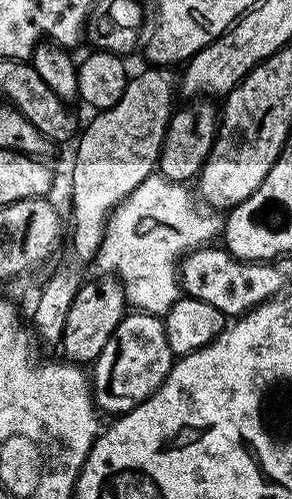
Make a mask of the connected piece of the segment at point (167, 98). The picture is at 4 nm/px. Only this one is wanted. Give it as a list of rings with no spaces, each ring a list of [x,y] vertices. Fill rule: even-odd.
[[[148,66],[145,72],[140,72],[129,79],[126,90],[122,90],[122,98],[114,102],[114,106],[97,111],[96,116],[88,125],[83,125],[76,144],[76,157],[72,160],[72,224],[70,220],[70,236],[72,232],[72,256],[77,260],[68,260],[60,264],[48,276],[48,281],[40,288],[36,296],[36,305],[32,308],[30,328],[35,339],[41,345],[59,345],[64,339],[66,317],[70,315],[70,306],[74,306],[74,294],[78,294],[81,284],[85,283],[84,268],[81,264],[91,265],[96,259],[96,251],[104,237],[108,218],[112,211],[126,199],[135,188],[152,172],[157,171],[160,163],[160,151],[164,135],[168,129],[168,119],[174,111],[172,104],[172,88],[174,92],[174,76],[168,70],[156,66]]]

